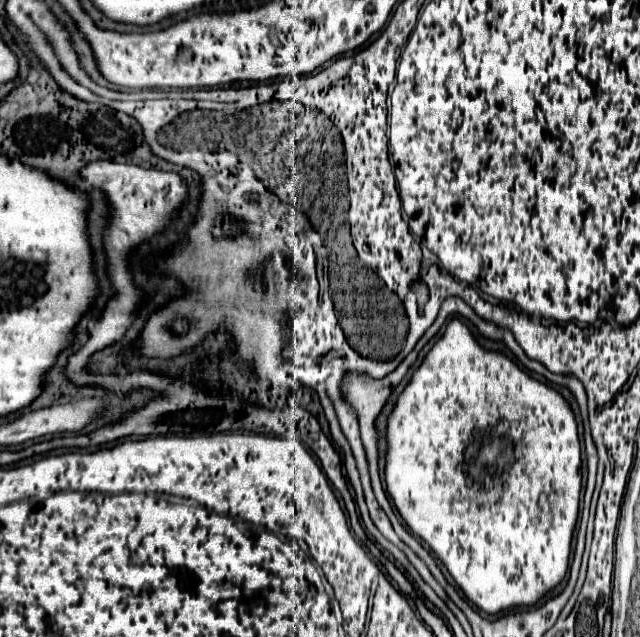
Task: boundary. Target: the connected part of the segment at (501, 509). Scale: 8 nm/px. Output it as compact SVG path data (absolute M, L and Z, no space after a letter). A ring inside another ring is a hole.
M458 318L450 320L446 326L444 336L434 344L430 354L424 358L422 366L414 370L412 382L404 388L404 392L398 398L398 404L388 420L388 460L386 460L386 486L388 494L406 522L406 526L422 538L430 550L442 560L454 582L460 586L464 596L476 604L480 610L486 614L498 614L508 608L518 608L518 606L532 606L536 604L548 590L552 590L556 584L562 582L562 578L568 572L568 556L570 556L570 544L572 544L572 532L578 520L578 504L580 504L580 488L582 488L582 450L580 450L580 440L578 440L578 428L574 414L568 406L568 402L558 394L558 392L548 383L536 382L526 370L520 370L512 360L508 360L502 354L496 352L486 352L484 348L478 346L466 324ZM479 436L487 438L500 438L500 456L506 460L504 468L498 470L492 464L487 463L488 471L482 472L482 482L474 482L469 476L469 466L464 455L469 446L473 446L472 459L476 459L475 442L479 441Z

